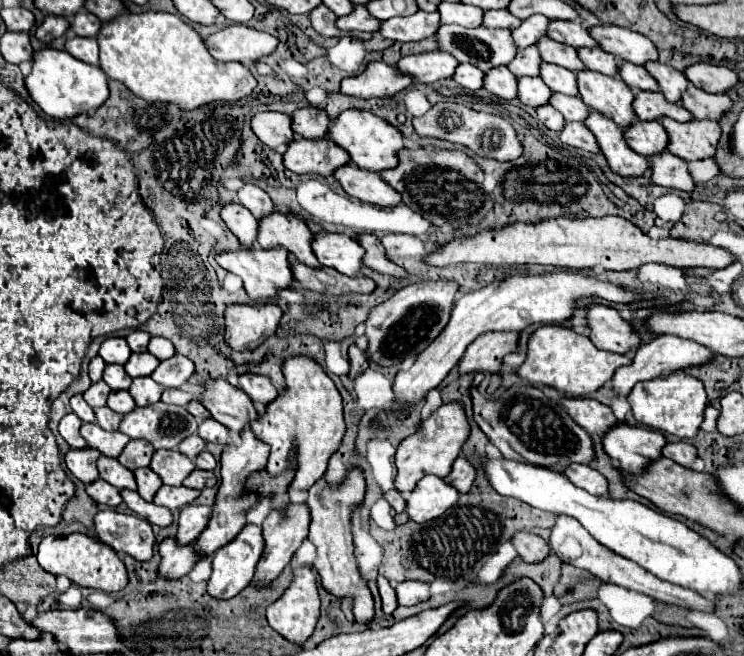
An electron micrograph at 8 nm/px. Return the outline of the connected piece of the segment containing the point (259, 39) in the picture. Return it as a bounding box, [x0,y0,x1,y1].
[205,23,279,65]

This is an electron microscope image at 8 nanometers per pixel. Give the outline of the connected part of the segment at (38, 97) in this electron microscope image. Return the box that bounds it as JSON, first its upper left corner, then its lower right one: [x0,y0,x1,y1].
[25,49,109,119]

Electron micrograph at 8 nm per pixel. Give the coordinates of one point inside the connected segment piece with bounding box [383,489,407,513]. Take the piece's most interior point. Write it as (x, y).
(395, 499)

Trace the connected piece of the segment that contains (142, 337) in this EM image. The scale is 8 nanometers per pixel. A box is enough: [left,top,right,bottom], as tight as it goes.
[127,329,151,353]

